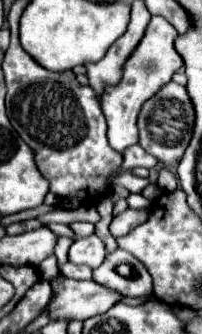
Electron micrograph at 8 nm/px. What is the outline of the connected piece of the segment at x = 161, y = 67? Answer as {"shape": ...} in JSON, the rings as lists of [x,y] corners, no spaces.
{"shape":[[[152,16],[142,42],[136,46],[136,50],[132,52],[132,56],[128,58],[128,62],[124,66],[122,82],[114,88],[106,88],[100,102],[102,102],[102,112],[106,116],[106,122],[108,122],[108,142],[116,152],[122,154],[126,150],[126,146],[138,144],[136,118],[138,118],[140,106],[148,98],[152,98],[160,90],[160,86],[170,82],[172,74],[180,66],[184,66],[182,56],[174,48],[176,38],[178,38],[178,32],[168,20],[164,20],[162,16]]]}

